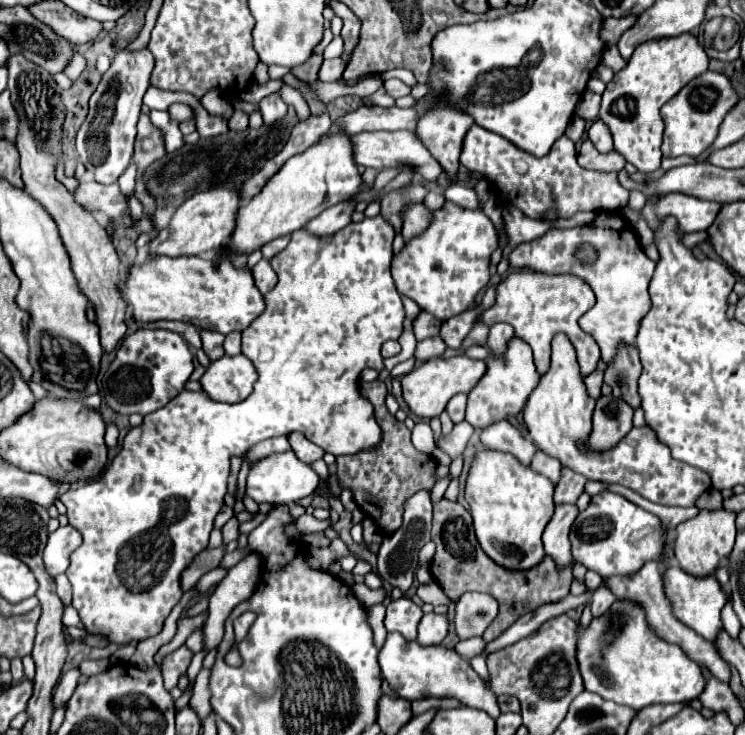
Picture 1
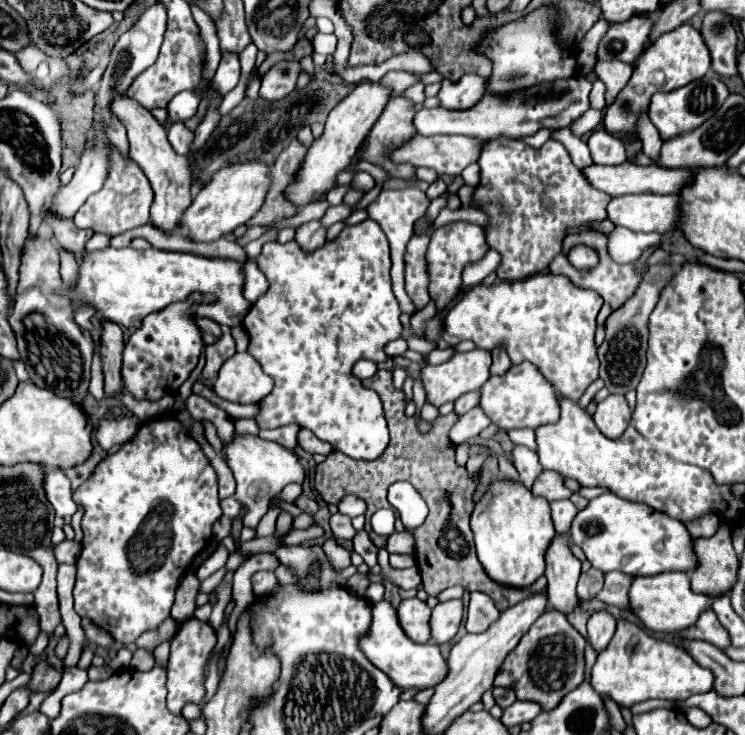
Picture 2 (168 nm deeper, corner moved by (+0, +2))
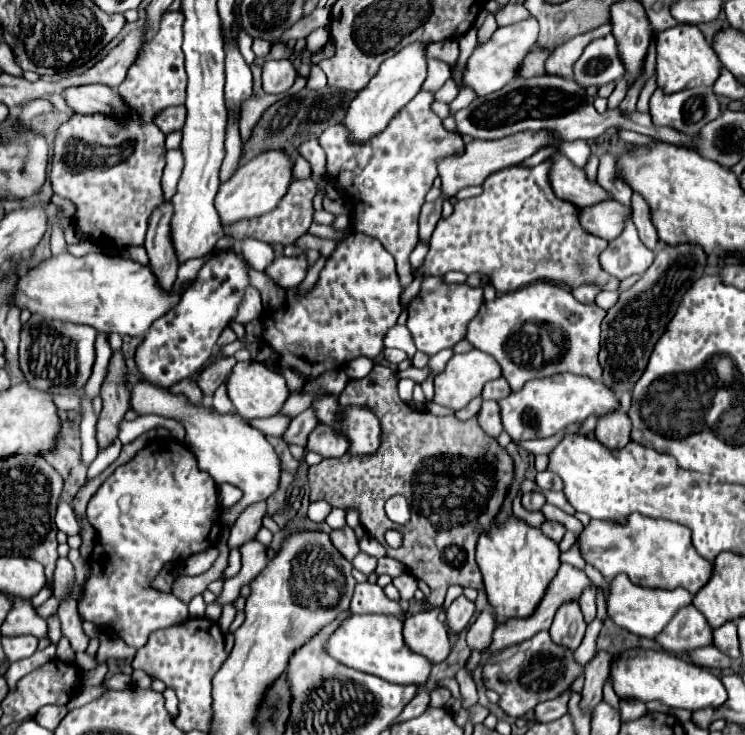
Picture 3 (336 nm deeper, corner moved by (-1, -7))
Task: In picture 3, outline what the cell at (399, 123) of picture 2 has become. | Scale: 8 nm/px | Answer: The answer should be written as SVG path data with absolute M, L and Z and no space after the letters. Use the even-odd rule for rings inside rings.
M421 90L409 104L405 104L389 126L373 136L367 144L349 142L345 124L327 128L317 140L327 156L327 176L343 190L351 206L351 228L379 240L397 262L397 274L401 286L407 288L413 282L409 254L417 246L417 218L425 204L425 194L431 190L437 174L437 160L449 156L461 156L465 142L457 132L445 130L441 118L433 112L433 92Z

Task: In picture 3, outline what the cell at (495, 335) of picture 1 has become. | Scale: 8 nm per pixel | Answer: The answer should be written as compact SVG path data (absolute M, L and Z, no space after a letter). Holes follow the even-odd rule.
M501 378L501 380L491 380L489 384L485 384L485 388L481 392L481 398L483 400L501 400L509 394L511 394L509 384L505 382L505 378Z

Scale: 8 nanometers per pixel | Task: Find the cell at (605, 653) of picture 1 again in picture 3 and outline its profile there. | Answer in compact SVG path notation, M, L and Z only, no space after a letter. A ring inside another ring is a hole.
M643 648L625 650L611 666L611 676L613 676L613 688L619 698L639 698L641 702L661 700L671 708L685 708L689 712L709 706L719 708L727 700L725 686L717 676L713 676L709 670L701 666L689 664L663 650L643 650Z

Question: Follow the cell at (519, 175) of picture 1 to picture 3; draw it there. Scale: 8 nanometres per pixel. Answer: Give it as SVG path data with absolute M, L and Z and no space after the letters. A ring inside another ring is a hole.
M541 162L539 166L535 168L505 168L505 172L495 172L493 176L489 176L489 180L485 180L483 184L483 194L477 196L477 198L469 198L469 200L459 200L455 204L455 210L449 218L441 218L437 222L437 228L433 232L433 238L431 238L431 246L429 246L429 254L425 258L425 264L421 266L419 272L423 272L425 276L445 276L447 272L451 270L459 270L459 272L465 272L465 274L485 274L489 278L489 282L493 282L493 286L497 288L499 294L505 294L505 292L515 292L527 284L533 284L533 282L553 282L553 284L563 284L567 288L577 288L581 284L595 284L599 286L601 290L617 290L619 286L619 280L613 278L611 274L607 274L601 264L599 264L599 254L607 248L607 242L601 240L599 236L593 236L589 232L585 232L577 220L577 206L565 202L565 200L557 200L557 196L553 196L553 190L549 188L549 162Z

